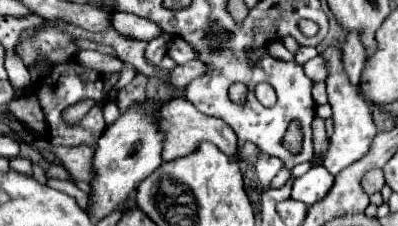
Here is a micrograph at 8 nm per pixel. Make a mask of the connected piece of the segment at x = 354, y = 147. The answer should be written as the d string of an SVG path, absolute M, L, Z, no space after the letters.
M328 46L324 48L322 52L322 58L326 62L326 68L328 68L328 76L326 76L326 92L328 92L328 104L332 106L332 118L334 118L334 134L330 138L330 150L328 150L328 156L324 160L324 168L336 176L340 170L344 170L346 166L350 166L352 162L360 160L370 144L372 144L372 138L376 136L376 124L372 120L372 114L370 114L370 106L366 102L364 96L360 96L358 92L358 86L350 84L348 80L348 74L344 72L344 64L342 64L342 50L336 48L336 46Z

